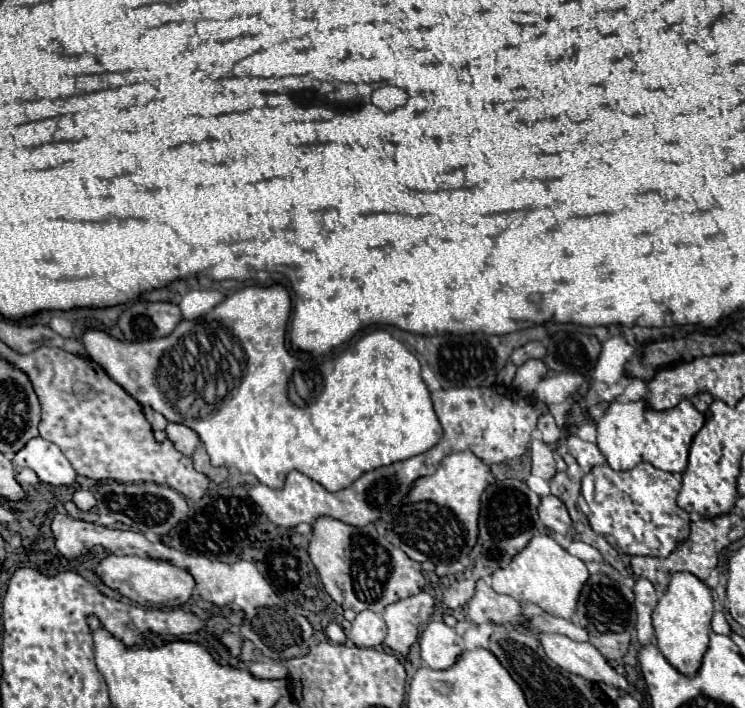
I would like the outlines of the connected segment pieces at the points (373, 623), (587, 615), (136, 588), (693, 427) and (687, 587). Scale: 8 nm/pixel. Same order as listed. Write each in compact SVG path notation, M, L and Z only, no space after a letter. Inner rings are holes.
M362 611L352 621L350 639L356 643L356 647L378 647L382 645L384 637L386 637L386 625L378 613Z
M590 575L588 581L584 583L582 591L580 591L578 605L576 605L576 615L578 615L578 625L588 631L590 643L606 659L620 661L626 655L630 639L632 639L634 619L636 619L632 589L612 581L606 575ZM600 631L606 631L606 633L600 633Z
M108 555L94 567L94 573L110 589L114 589L120 595L128 597L130 601L136 601L138 605L146 605L146 607L182 607L194 591L192 575L166 561L152 561L152 559L128 557L128 555L124 555L124 557Z
M682 399L676 407L666 411L646 409L644 401L610 403L606 413L598 419L598 449L614 471L626 471L646 461L662 471L682 473L688 465L690 443L702 425L704 415L696 411L688 399Z
M682 571L672 575L666 593L652 613L656 645L680 673L696 673L696 669L700 667L700 657L704 657L708 649L708 637L712 633L710 621L714 613L712 599L712 589L702 579L688 571Z

